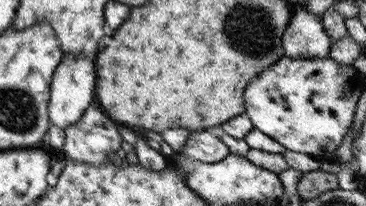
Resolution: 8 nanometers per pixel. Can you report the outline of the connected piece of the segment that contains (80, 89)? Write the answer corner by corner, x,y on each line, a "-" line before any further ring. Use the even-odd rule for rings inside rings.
62,55
61,61
52,73
49,80
49,101
46,112
51,124
62,130
67,125
73,125
81,117
85,108
93,101
95,89
95,71
91,57
71,57

